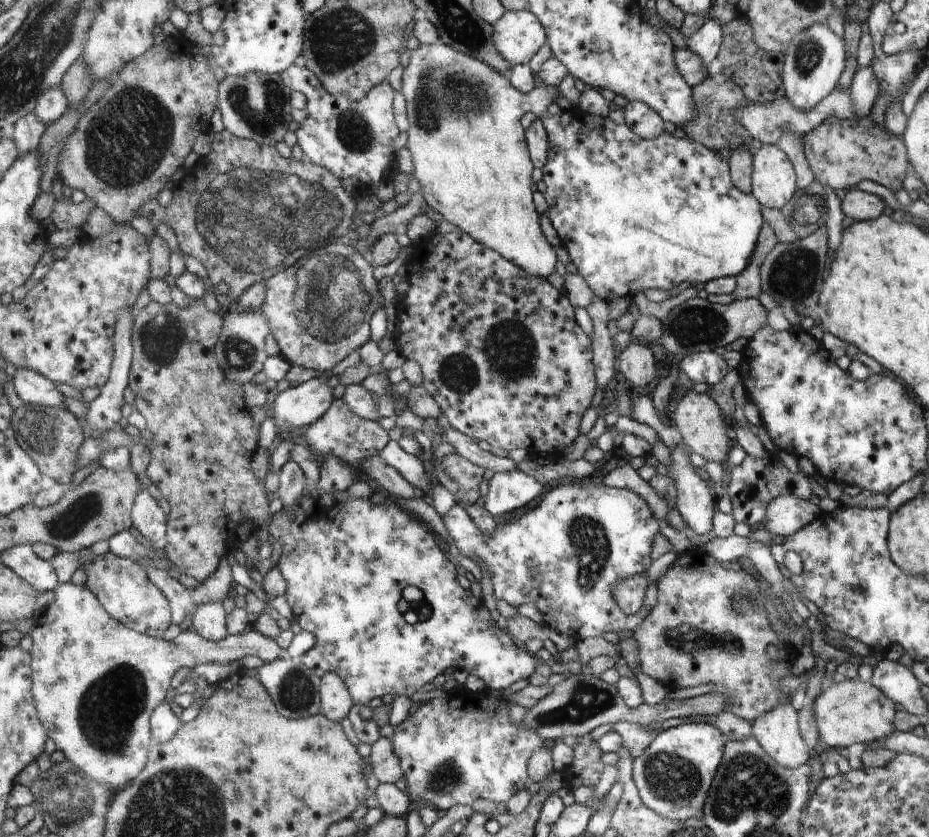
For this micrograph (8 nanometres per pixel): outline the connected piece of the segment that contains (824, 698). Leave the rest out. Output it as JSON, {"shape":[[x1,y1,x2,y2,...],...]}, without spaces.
{"shape":[[838,678,832,684,825,684,822,693,811,702,811,710,819,731,819,741,832,749,845,748,855,743,872,744,896,731,895,705,880,689,870,682,858,679]]}

